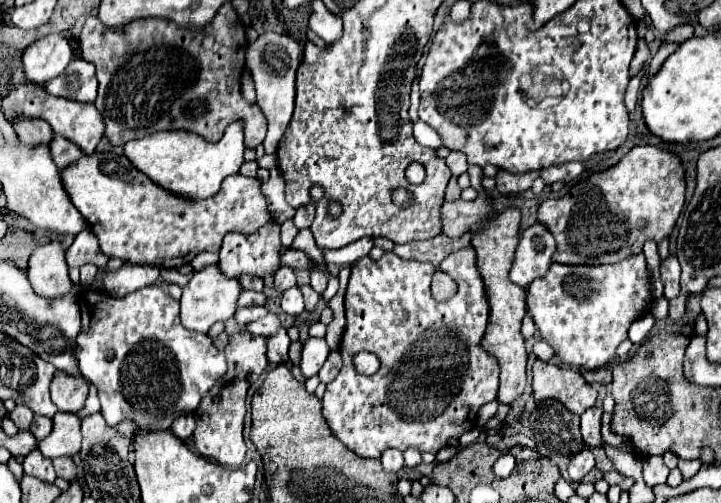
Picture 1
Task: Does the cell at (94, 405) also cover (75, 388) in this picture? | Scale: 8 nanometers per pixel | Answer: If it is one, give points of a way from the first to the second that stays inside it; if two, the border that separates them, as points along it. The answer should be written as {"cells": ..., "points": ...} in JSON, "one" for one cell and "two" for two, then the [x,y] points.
{"cells":"two","points":[[78,415],[79,413],[81,413],[83,409],[85,409],[85,401],[87,400],[89,394],[87,381]]}

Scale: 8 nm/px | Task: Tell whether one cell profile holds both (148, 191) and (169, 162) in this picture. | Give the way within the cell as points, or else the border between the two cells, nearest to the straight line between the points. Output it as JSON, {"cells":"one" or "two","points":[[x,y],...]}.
{"cells":"two","points":[[124,154],[150,180],[157,182],[162,188],[187,199],[210,198],[210,196],[220,191],[222,182],[228,176],[239,173]]}

